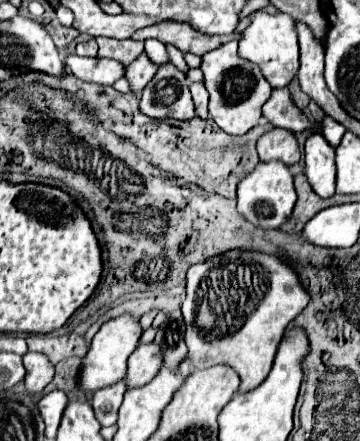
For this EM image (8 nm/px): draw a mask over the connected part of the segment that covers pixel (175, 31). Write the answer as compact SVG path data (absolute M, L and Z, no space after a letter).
M160 22L148 28L140 28L132 38L134 40L158 38L160 42L174 44L182 52L194 52L198 56L230 42L228 34L226 36L204 36L202 32L196 32L190 24L180 24L180 22Z

